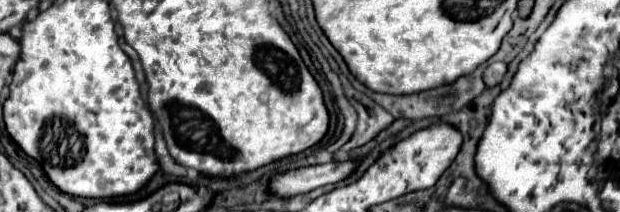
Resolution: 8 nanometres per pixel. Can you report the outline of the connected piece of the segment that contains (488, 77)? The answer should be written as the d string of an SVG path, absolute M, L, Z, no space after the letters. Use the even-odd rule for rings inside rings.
M503 62L491 63L483 73L483 80L488 87L494 87L502 82L507 72L507 65Z

